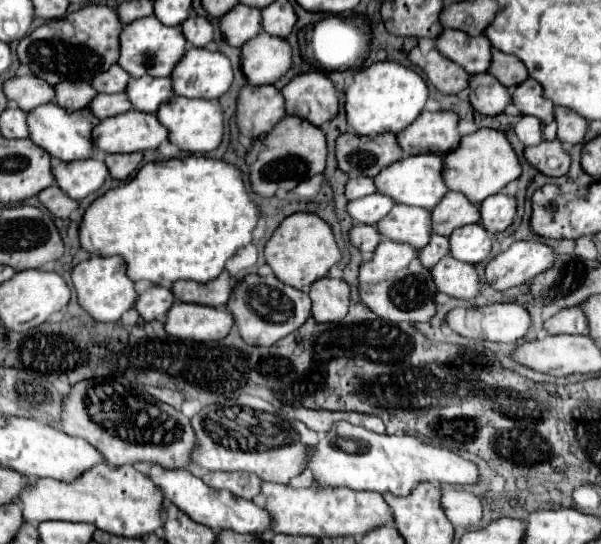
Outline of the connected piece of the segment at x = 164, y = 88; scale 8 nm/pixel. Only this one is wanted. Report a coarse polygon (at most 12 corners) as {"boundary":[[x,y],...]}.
{"boundary":[[132,78],[126,86],[138,112],[156,112],[168,102],[170,78]]}

